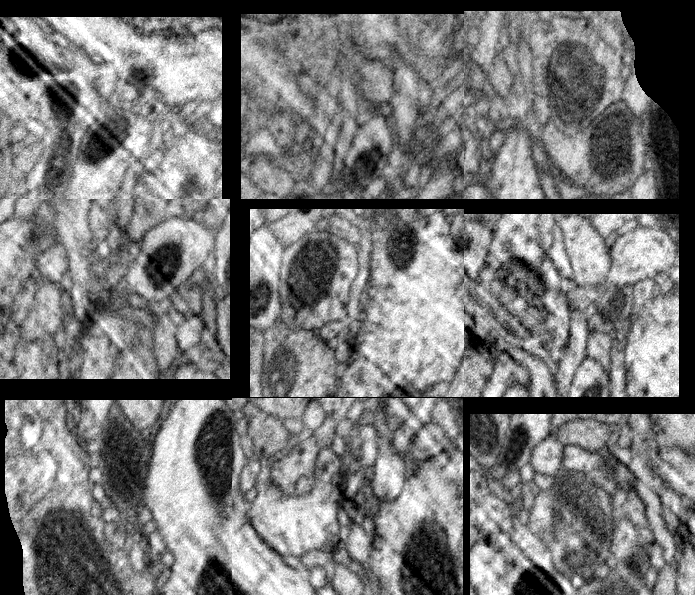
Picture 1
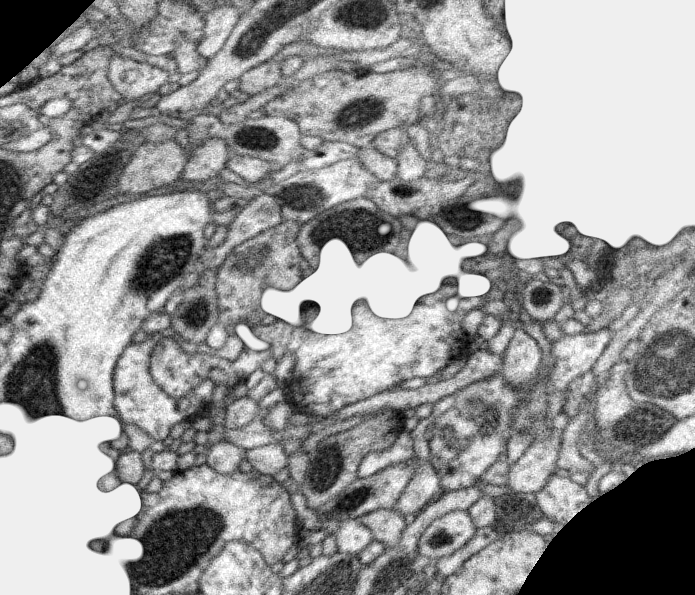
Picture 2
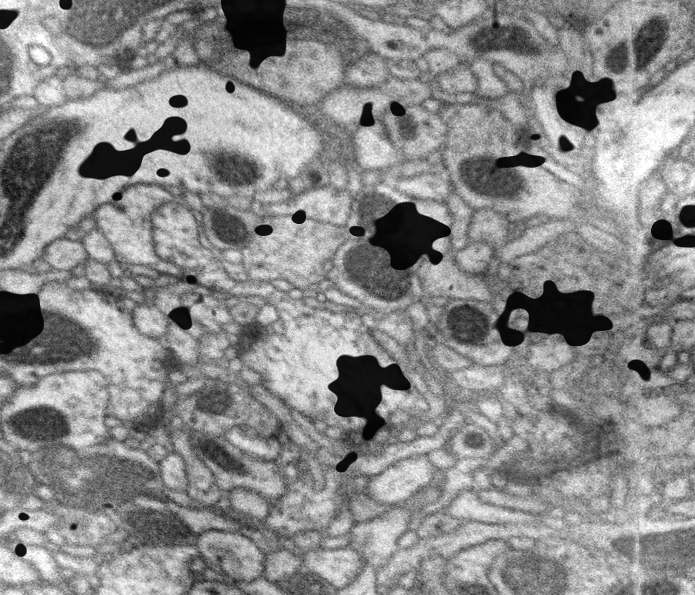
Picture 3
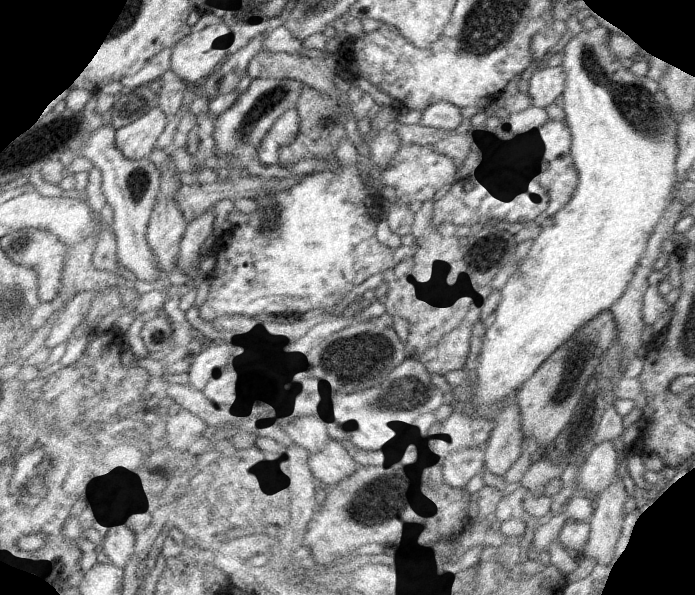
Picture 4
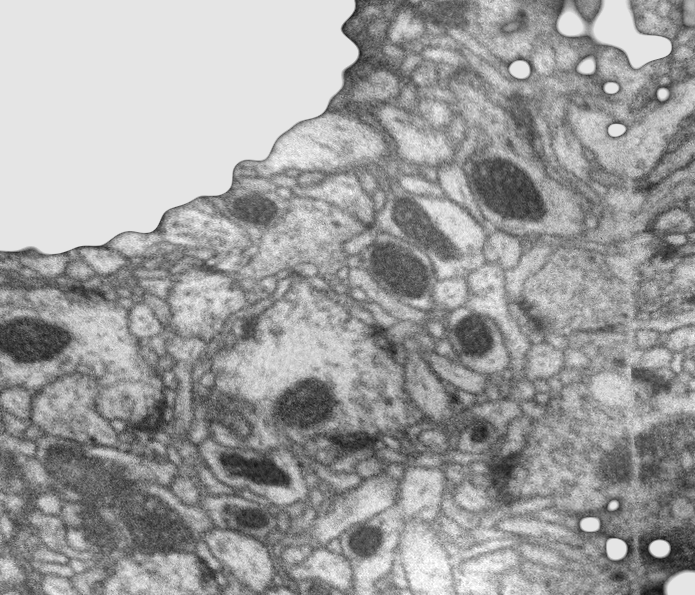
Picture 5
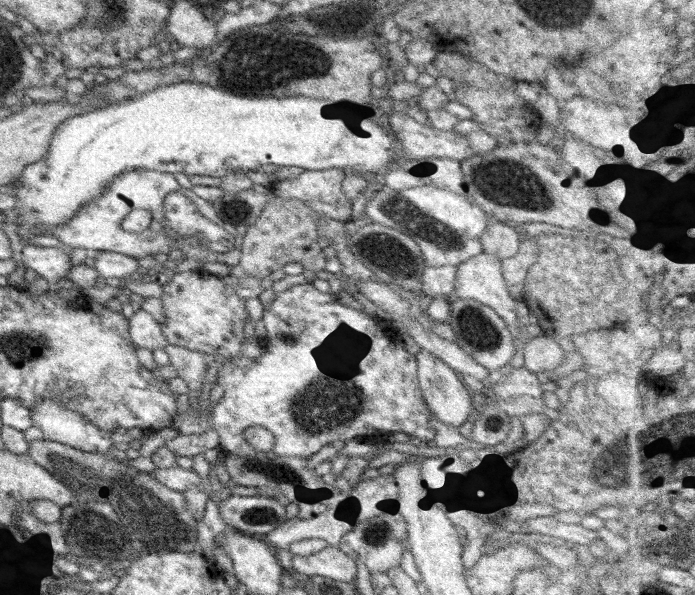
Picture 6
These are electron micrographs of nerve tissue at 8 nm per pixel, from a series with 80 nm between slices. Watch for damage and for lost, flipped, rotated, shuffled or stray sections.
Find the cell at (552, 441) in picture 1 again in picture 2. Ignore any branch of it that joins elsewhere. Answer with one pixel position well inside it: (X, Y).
(352, 539)

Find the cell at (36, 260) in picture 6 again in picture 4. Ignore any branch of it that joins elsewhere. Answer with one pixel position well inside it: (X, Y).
(545, 85)

